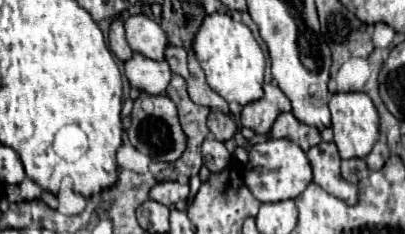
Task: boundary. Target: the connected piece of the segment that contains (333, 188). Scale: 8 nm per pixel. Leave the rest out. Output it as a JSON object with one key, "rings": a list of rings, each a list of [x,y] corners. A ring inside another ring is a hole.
{"rings":[[[322,141],[320,145],[312,147],[306,155],[312,165],[316,185],[320,185],[326,193],[338,197],[348,205],[358,203],[358,187],[346,183],[340,177],[340,155],[334,143]]]}

